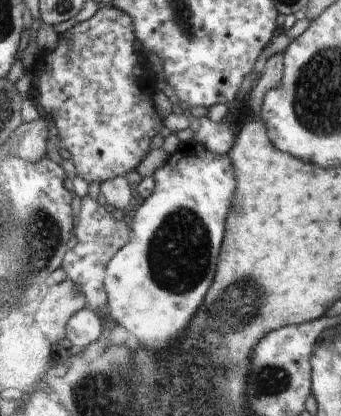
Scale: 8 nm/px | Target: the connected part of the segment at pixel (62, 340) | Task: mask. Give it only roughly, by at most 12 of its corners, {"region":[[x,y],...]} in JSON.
{"region":[[68,278],[46,290],[36,324],[66,351],[68,320],[86,307]]}

